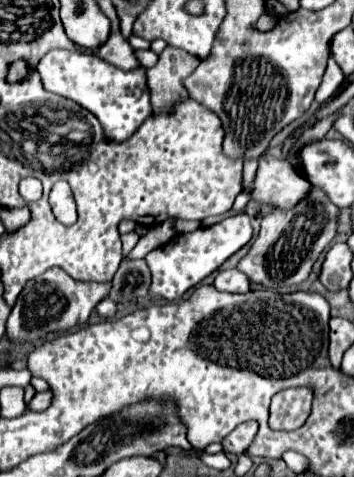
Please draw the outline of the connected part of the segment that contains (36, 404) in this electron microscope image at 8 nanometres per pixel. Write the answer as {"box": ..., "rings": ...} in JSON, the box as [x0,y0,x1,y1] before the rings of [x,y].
{"box":[28,391,52,411],"rings":[[[46,391],[46,393],[36,393],[32,397],[32,401],[28,403],[28,411],[44,411],[48,405],[50,405],[50,399],[52,399],[52,393]]]}

